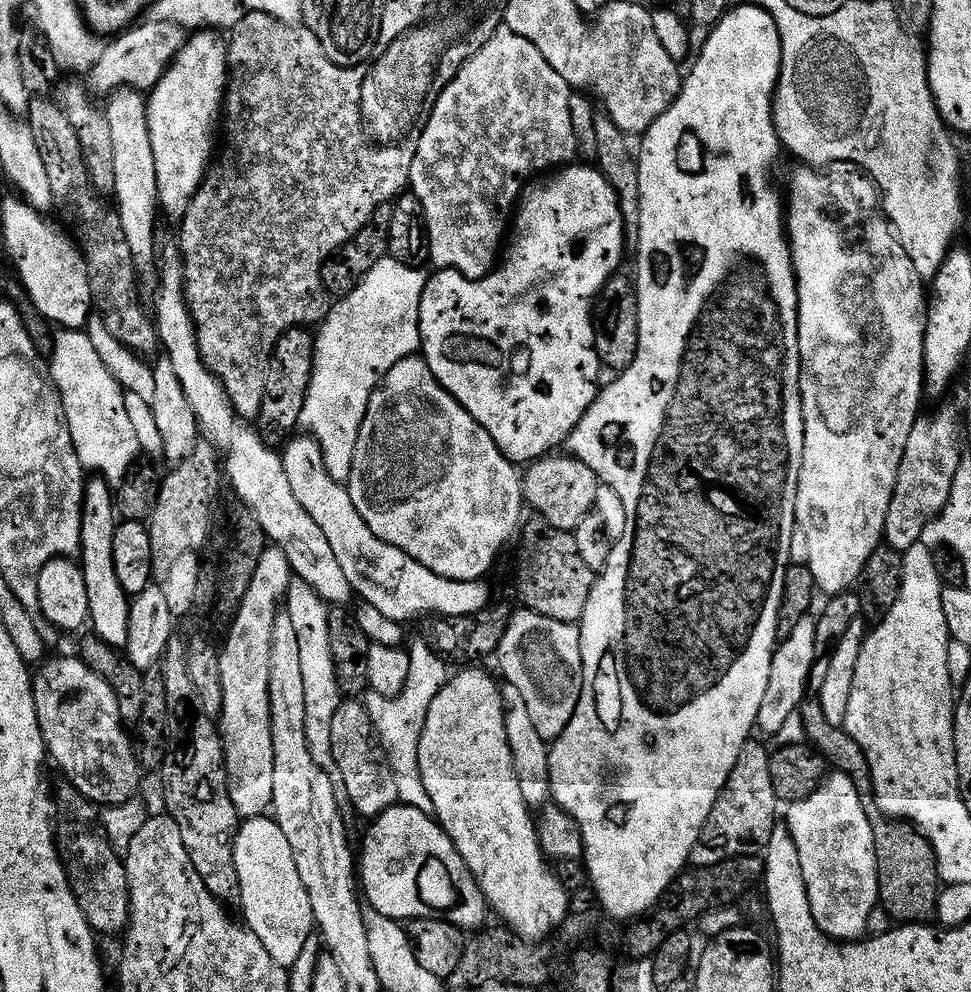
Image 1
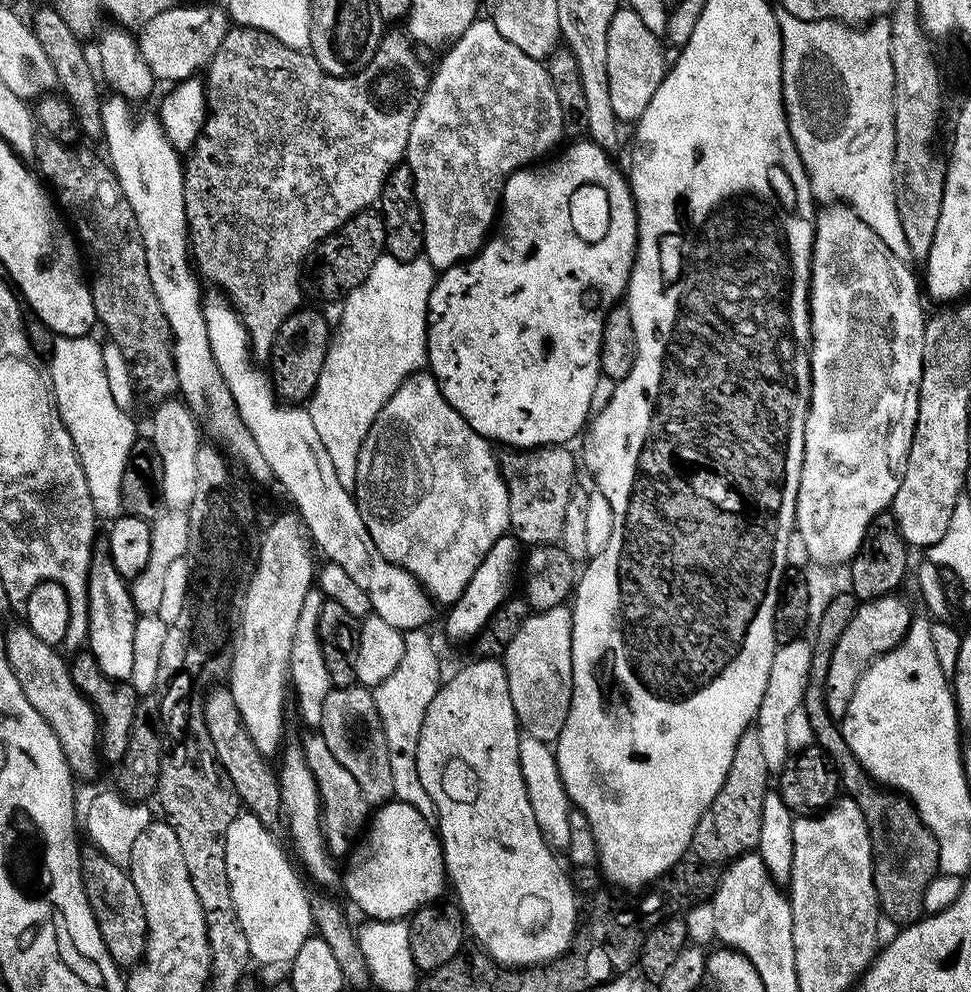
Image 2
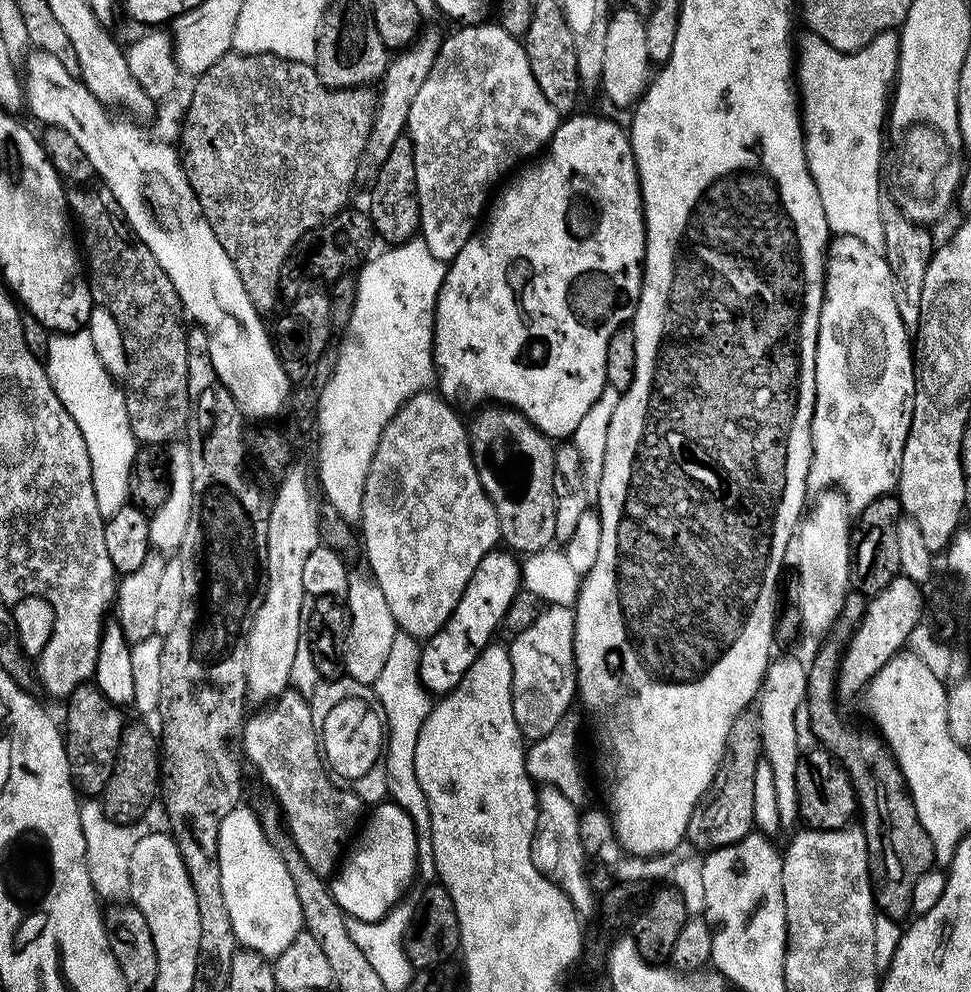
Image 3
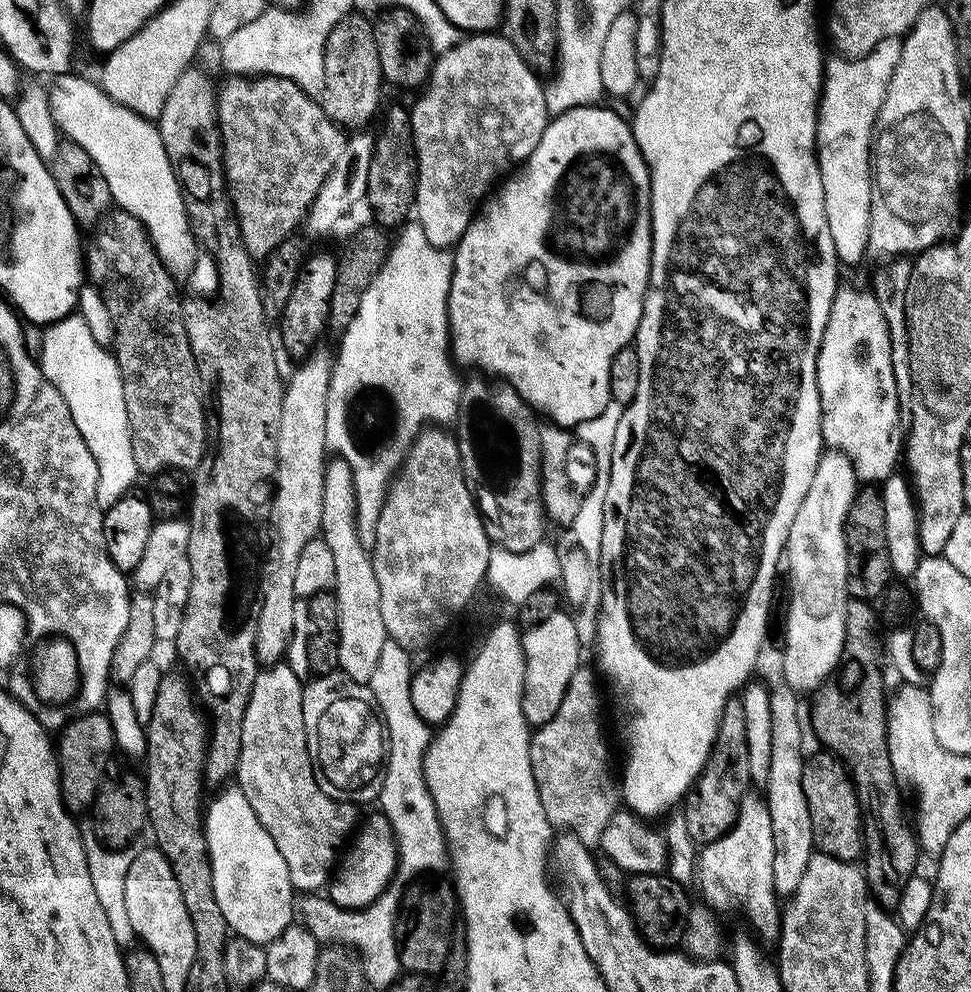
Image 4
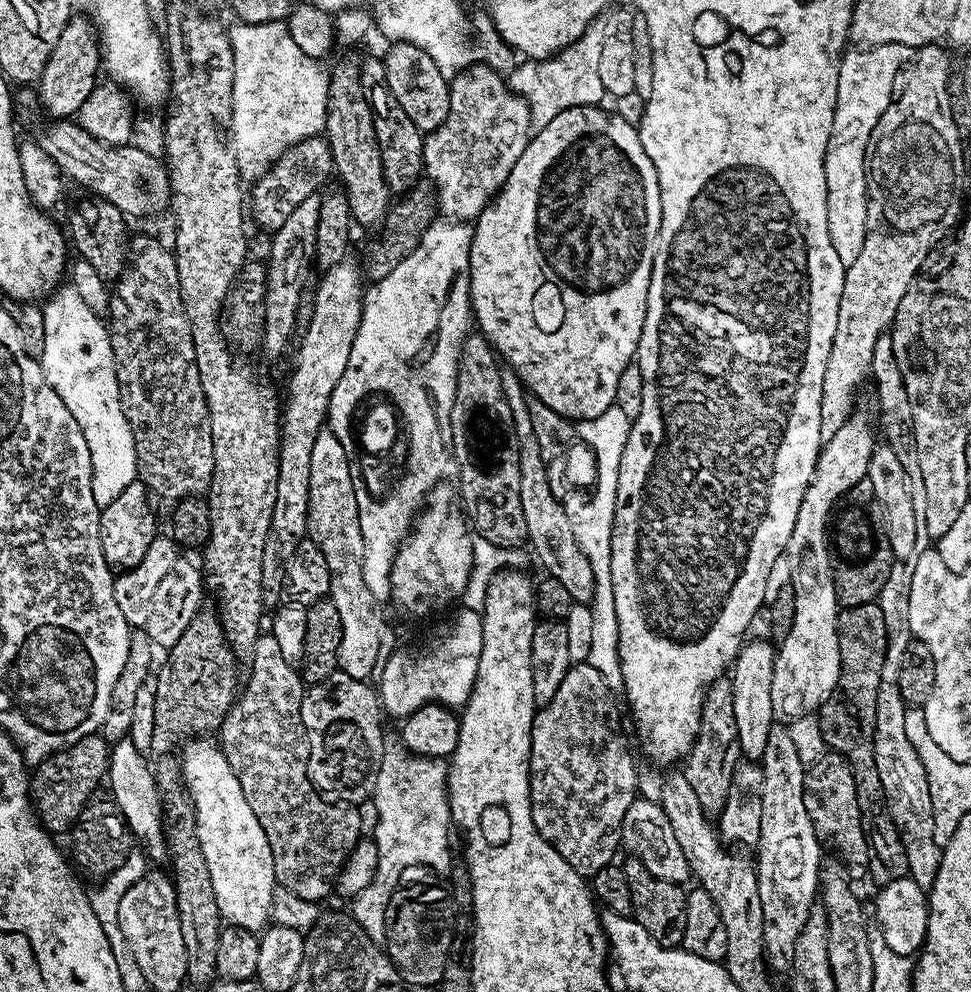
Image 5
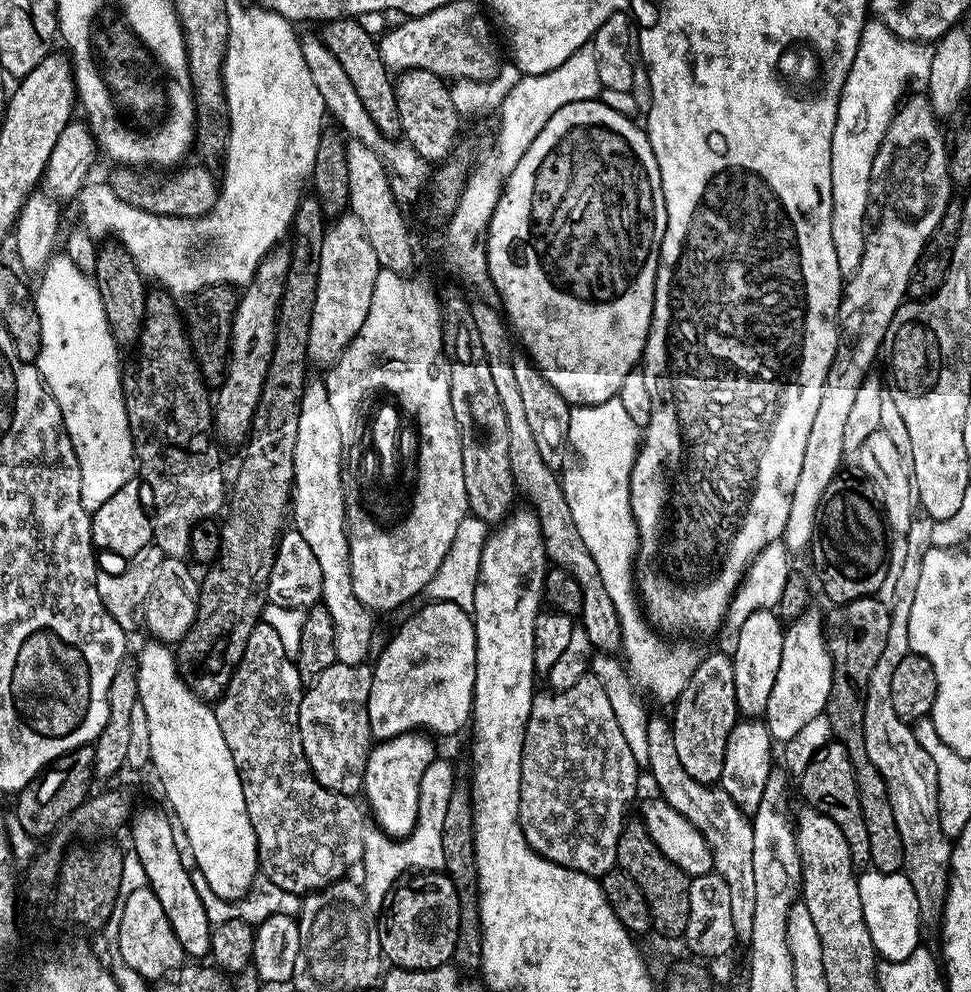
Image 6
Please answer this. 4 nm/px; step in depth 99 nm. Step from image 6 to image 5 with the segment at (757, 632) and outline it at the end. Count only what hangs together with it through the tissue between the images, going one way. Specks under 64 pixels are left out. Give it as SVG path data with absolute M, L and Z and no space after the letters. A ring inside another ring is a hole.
M749 639L736 655L736 663L730 668L734 690L734 723L738 725L740 755L752 762L763 757L766 738L770 738L770 730L777 719L774 702L770 698L770 686L774 686L776 648L767 639L764 640Z

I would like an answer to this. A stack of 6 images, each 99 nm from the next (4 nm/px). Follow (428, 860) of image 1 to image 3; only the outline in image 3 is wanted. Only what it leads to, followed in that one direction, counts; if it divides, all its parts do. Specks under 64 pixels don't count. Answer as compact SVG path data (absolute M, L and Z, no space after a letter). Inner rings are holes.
M381 802L367 813L354 843L347 849L330 884L332 897L345 916L353 920L381 920L407 893L404 891L417 872L416 827L410 814L397 804Z

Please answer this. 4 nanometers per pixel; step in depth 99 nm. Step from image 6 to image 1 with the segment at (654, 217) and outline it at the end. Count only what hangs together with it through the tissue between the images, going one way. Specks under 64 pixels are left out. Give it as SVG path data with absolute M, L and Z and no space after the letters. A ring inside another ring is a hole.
M572 162L567 166L557 167L551 174L540 178L545 178L545 180L538 181L536 188L530 189L525 196L523 193L519 197L518 207L515 209L514 219L510 224L510 239L507 241L507 244L509 243L508 257L505 260L503 257L492 271L475 278L463 276L461 272L453 268L433 271L433 276L429 275L425 279L424 289L420 295L420 305L418 306L420 348L434 378L480 423L482 430L486 430L486 434L490 434L490 438L494 438L501 454L517 466L527 465L533 460L540 459L543 455L559 449L556 447L559 444L561 447L567 441L578 418L582 418L582 414L588 409L598 391L595 374L597 374L601 363L594 346L592 311L597 292L604 285L605 280L619 269L616 267L620 264L620 255L624 252L626 237L624 235L624 219L620 213L620 202L616 198L616 192L610 186L610 182L606 182L600 169L591 163L588 163L589 165L576 163Z

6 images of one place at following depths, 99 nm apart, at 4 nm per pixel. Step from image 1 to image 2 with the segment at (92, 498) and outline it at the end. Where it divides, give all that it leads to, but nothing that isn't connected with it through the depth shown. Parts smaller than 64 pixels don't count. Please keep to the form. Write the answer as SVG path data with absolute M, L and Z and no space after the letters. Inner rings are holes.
M97 539L92 546L92 561L86 573L88 579L88 644L87 651L94 654L98 666L112 680L125 682L132 679L134 666L134 626L138 619L132 602L129 581L114 570L107 539Z

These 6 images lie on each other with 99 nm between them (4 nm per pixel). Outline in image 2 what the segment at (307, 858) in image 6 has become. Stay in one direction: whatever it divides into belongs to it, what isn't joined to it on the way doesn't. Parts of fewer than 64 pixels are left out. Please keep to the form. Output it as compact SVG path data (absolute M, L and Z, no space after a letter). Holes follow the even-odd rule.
M312 734L306 737L302 740L302 747L320 791L320 821L324 823L324 841L333 856L347 857L370 820L370 805L366 794L362 794L362 786L358 786L357 780L350 775L350 770L346 770L346 766L342 766L342 762L330 754L330 746L326 746L321 736Z

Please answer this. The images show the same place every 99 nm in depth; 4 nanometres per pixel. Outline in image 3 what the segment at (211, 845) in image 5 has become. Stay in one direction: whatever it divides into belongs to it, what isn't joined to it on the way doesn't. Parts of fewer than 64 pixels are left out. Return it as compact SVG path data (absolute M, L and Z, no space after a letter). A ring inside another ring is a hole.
M241 806L222 818L218 862L222 870L222 898L226 898L226 910L230 910L230 926L234 926L237 945L269 958L280 956L304 928L302 906L290 870L286 870L275 846L266 838L253 809L251 812L247 806Z

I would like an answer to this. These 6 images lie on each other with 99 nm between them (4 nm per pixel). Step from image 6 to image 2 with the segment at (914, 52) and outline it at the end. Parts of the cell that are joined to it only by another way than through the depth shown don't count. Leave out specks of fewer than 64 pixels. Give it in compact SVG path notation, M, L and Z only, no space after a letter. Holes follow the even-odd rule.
M783 10L777 11L776 21L780 27L782 38L782 94L784 95L784 113L790 126L790 134L794 138L794 146L804 163L808 181L812 187L813 197L817 201L843 202L853 212L886 242L886 246L895 256L901 258L909 255L906 242L906 230L902 230L902 222L896 205L896 114L894 112L894 98L896 97L896 79L894 78L894 62L890 62L890 26L888 20L881 18L873 20L863 26L849 26L839 20L803 20L794 18Z

